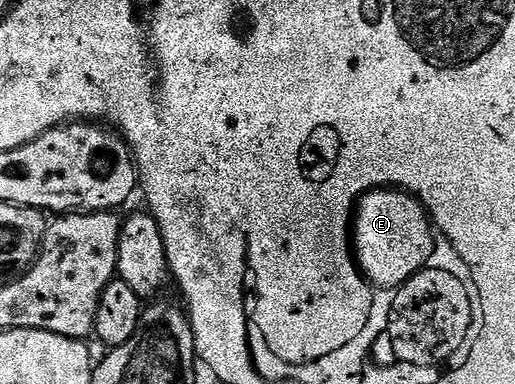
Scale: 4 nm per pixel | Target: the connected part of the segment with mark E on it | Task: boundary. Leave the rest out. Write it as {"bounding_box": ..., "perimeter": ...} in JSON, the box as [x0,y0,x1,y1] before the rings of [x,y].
{"bounding_box":[356,195,432,283],"perimeter":[[[368,195],[368,199],[364,199],[356,243],[360,243],[360,263],[364,263],[364,271],[368,271],[376,283],[400,283],[400,279],[409,279],[412,271],[430,254],[432,242],[416,201],[404,199],[404,195]]]}

